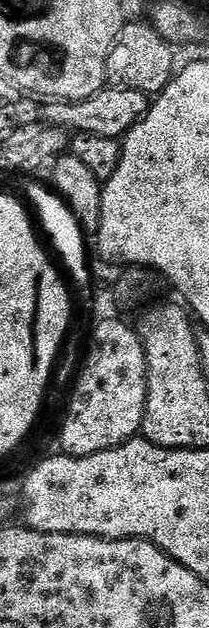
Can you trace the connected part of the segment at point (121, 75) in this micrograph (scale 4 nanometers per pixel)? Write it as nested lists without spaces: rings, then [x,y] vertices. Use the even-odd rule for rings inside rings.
[[[127,21],[122,27],[120,36],[116,36],[116,44],[108,52],[106,61],[106,80],[115,90],[131,90],[147,96],[157,96],[175,76],[175,47],[149,21]]]

